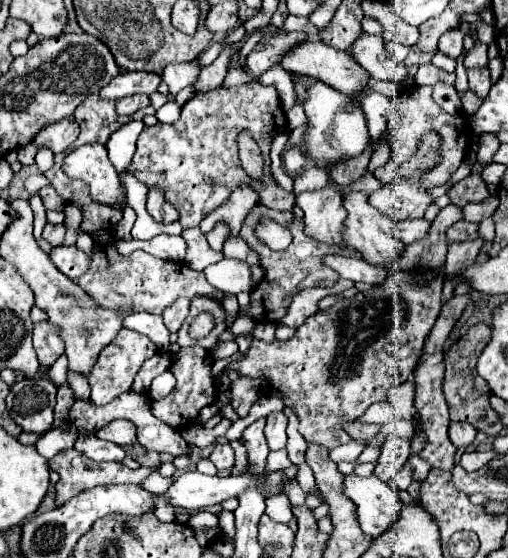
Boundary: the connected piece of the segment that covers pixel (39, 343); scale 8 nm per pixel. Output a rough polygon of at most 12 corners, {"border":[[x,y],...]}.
{"border":[[49,320],[33,328],[39,364],[51,366],[65,352],[61,330]]}

